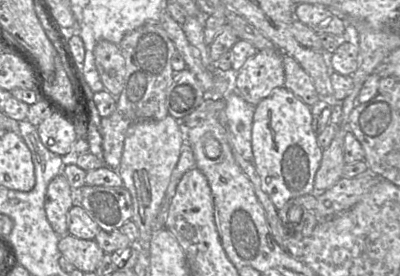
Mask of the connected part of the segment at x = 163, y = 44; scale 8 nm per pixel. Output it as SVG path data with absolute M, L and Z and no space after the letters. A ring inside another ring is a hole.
M146 23L129 32L119 43L125 59L125 77L122 91L116 96L116 109L99 124L102 136L103 161L106 166L118 170L126 133L131 124L140 120L162 120L168 113L166 90L174 71L172 59L177 53L174 42L160 23Z

